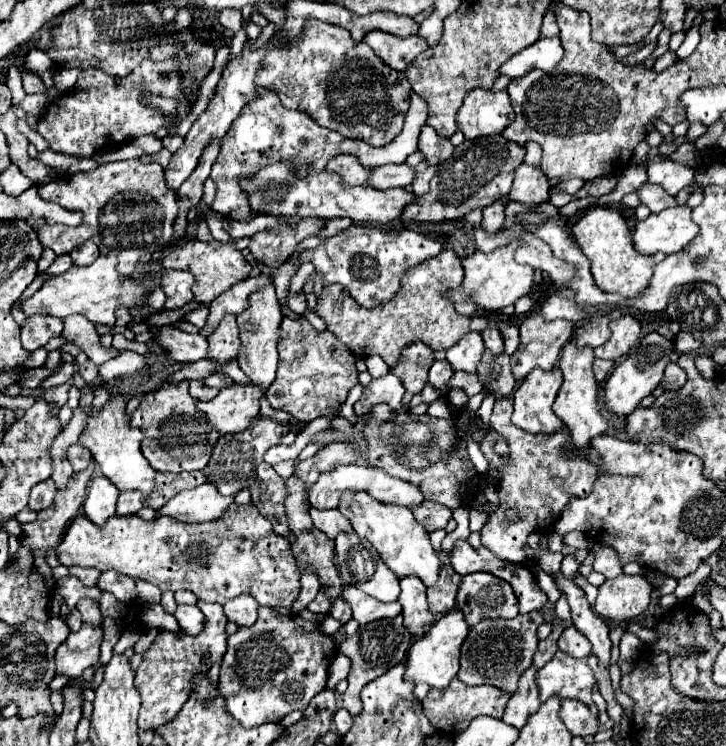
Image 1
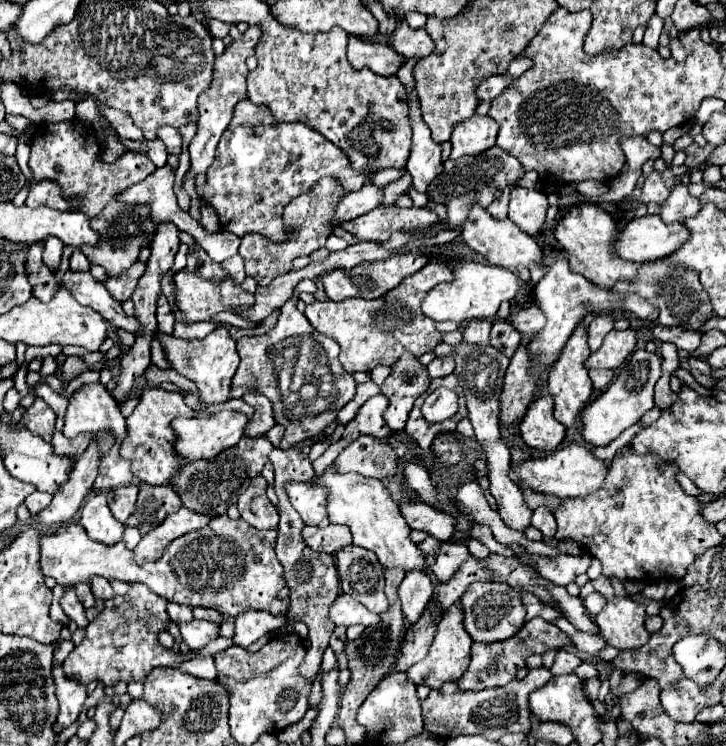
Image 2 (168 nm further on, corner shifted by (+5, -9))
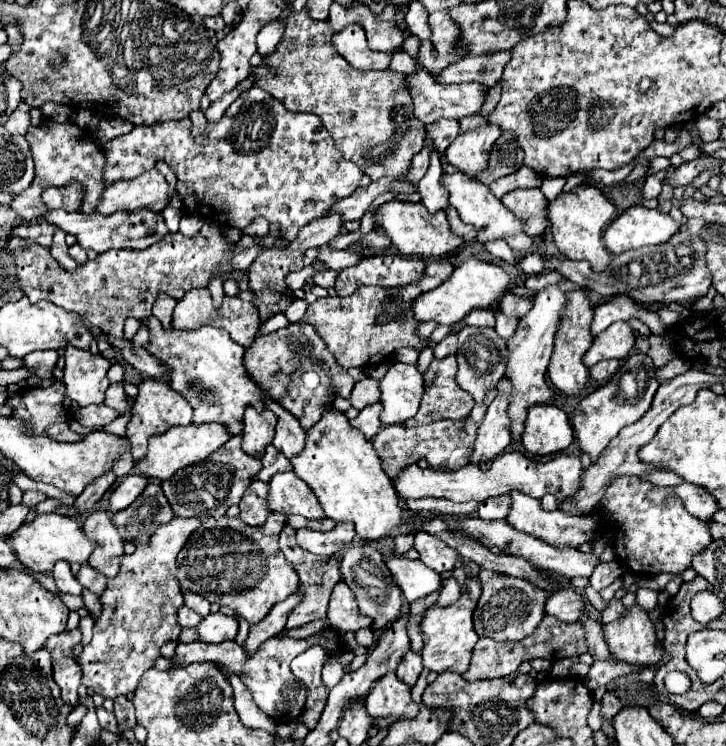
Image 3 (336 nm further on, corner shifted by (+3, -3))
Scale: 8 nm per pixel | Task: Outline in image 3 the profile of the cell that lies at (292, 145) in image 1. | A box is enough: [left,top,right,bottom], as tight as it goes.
[104,86,362,240]

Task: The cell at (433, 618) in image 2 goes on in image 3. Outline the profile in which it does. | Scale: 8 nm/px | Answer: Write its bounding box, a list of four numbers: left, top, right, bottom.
[396,652,424,686]

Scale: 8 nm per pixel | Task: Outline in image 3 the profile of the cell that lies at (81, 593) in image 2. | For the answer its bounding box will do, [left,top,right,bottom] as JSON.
[82,590,102,620]

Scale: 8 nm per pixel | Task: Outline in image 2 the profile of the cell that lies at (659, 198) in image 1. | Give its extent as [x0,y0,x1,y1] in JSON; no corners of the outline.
[660,184,702,224]

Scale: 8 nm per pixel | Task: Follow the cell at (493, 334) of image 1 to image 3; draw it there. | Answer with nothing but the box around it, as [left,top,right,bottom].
[466,310,494,326]

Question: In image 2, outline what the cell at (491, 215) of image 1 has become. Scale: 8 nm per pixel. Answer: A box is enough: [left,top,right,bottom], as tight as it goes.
[486,186,512,220]

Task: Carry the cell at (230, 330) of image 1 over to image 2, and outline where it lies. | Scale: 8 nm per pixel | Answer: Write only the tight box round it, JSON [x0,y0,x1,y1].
[158,326,240,404]

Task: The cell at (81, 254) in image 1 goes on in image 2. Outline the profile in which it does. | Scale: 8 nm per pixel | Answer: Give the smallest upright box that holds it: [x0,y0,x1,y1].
[70,248,90,272]

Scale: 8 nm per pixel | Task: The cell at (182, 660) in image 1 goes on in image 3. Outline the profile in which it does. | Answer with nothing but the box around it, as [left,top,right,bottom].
[184,592,210,616]

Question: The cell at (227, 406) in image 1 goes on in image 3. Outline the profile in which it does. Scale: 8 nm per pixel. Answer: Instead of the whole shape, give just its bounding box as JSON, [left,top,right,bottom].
[134,424,230,482]

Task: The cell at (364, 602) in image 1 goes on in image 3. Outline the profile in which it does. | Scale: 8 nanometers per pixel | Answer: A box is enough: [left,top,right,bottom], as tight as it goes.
[328,580,372,632]

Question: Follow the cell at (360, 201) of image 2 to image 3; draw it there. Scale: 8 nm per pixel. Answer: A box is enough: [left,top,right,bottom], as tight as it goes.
[288,214,342,250]

